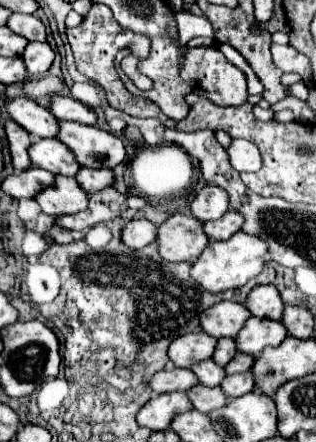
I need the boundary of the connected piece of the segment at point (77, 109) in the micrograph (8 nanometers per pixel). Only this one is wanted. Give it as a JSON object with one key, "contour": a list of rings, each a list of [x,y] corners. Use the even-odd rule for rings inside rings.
{"contour":[[[52,97],[50,111],[56,115],[58,121],[76,121],[82,125],[96,125],[98,121],[96,113],[90,107],[82,105],[72,97]]]}

